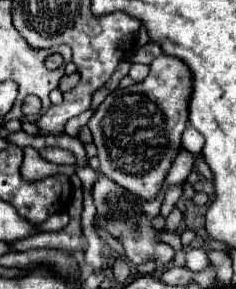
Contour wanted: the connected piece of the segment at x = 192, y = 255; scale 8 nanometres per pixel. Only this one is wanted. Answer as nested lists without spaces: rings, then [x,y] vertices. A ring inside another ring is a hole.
[[[189,250],[187,252],[187,256],[185,256],[185,266],[189,268],[189,270],[195,270],[195,272],[199,272],[199,270],[203,270],[203,268],[207,268],[209,266],[209,258],[207,258],[207,252],[205,250]]]

